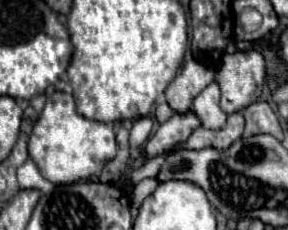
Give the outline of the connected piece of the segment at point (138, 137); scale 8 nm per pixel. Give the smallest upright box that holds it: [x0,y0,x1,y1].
[131,117,153,147]

